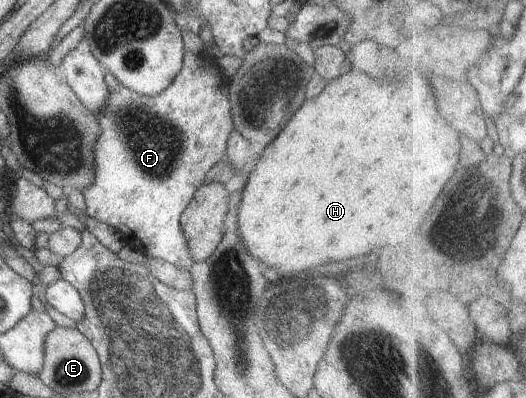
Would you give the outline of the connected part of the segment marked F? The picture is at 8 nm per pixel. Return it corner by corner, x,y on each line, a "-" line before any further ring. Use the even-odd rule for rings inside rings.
187,51
184,54
183,66
173,79
173,82
165,90
153,96
145,96
136,93
123,85
116,89
110,89
104,107
100,110
100,113
96,114
96,118
100,122
101,132
98,134
94,144
94,180
86,186
86,189
82,190
86,203
85,214
88,217
105,222
107,226
111,226
113,230
116,230
126,249
134,251
137,255
141,253
147,257
153,257
154,259
163,259
185,270
189,270
190,266
195,264
195,262
191,258
186,236
181,228
181,213
191,202
195,191
205,183
207,172
209,172
221,158
227,155
228,138
234,129
234,120
230,113
231,105
228,95
229,80
227,80
227,77
220,71
215,61
214,57
205,52
196,54

